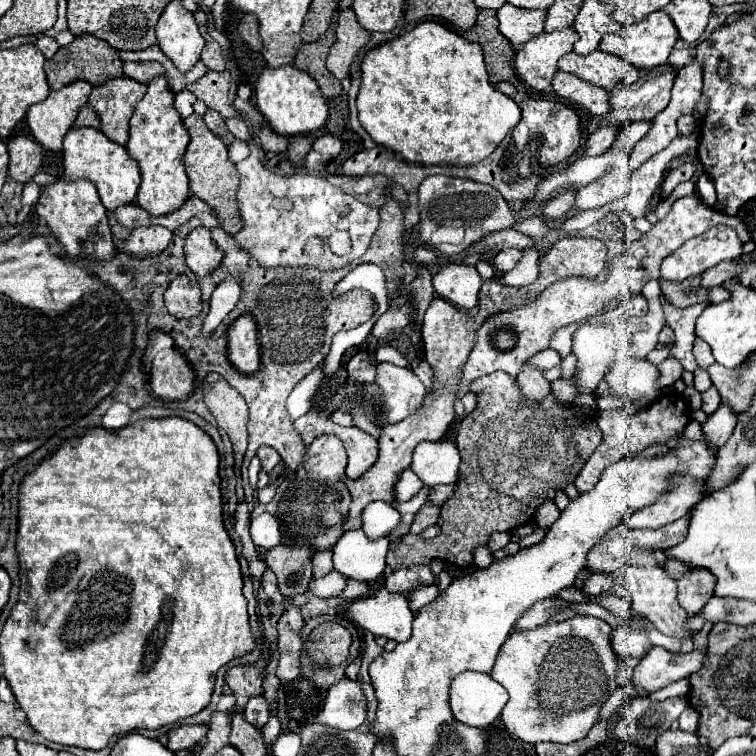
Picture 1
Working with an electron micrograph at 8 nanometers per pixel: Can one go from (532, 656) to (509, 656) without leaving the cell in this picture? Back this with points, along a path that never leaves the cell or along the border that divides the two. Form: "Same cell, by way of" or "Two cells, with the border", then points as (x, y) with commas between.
Same cell, by way of (520, 655)

